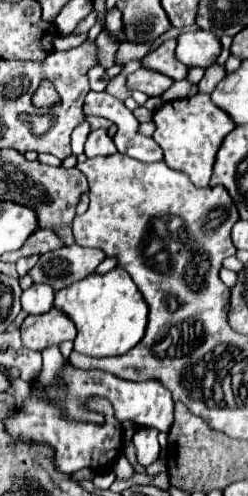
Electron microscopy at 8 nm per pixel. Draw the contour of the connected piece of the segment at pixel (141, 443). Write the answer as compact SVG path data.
M145 426L137 428L137 432L133 436L133 442L135 442L135 448L137 448L139 464L149 466L149 464L153 464L159 458L157 434L159 434L157 428L145 428Z

